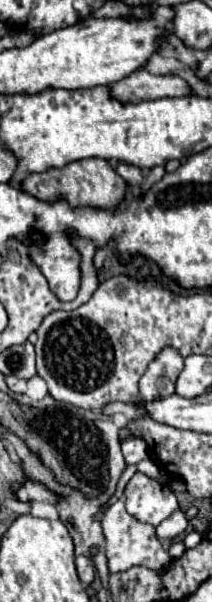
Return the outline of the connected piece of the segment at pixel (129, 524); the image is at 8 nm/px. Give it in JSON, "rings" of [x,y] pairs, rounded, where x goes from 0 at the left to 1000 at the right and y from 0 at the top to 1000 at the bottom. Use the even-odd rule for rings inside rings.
{"rings":[[[552,829],[505,846],[505,852],[476,862],[476,872],[486,872],[495,895],[505,895],[505,932],[514,932],[514,949],[524,952],[571,952],[571,949],[599,949],[637,939],[665,939],[665,942],[693,942],[712,949],[759,952],[807,935],[797,919],[769,912],[750,895],[731,892],[731,879],[712,872],[665,869],[637,859],[618,859],[590,846],[580,829]]]}

